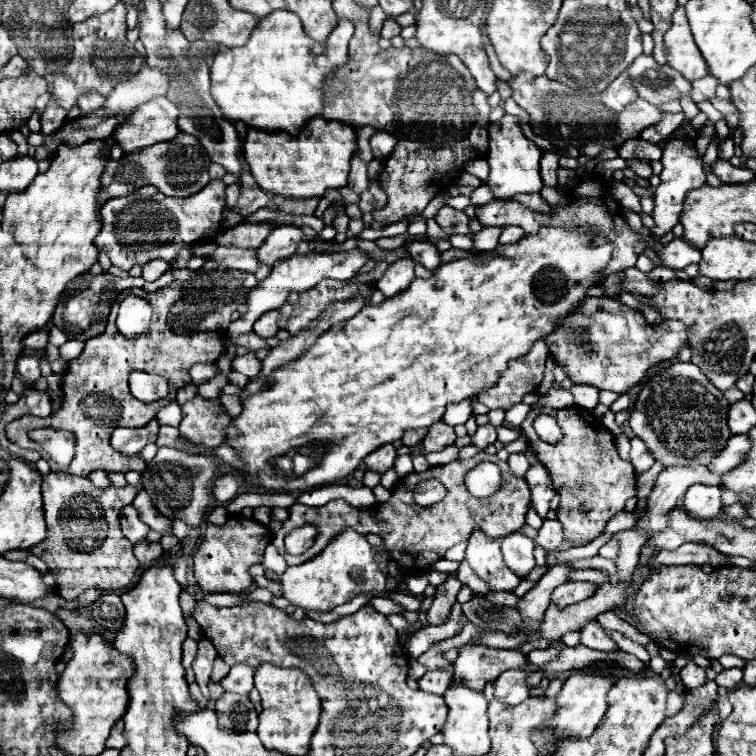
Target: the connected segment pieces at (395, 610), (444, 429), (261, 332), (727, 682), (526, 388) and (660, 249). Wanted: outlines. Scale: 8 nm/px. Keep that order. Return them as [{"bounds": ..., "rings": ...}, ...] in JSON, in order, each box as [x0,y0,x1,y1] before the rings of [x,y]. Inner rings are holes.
[{"bounds":[369,598,401,616],"rings":[[[373,598],[369,602],[369,606],[373,606],[377,612],[383,612],[385,616],[389,614],[401,614],[401,606],[389,598]]]},{"bounds":[423,420,455,452],"rings":[[[439,420],[437,424],[433,424],[433,428],[429,428],[425,440],[423,440],[423,446],[425,446],[425,452],[437,452],[437,450],[443,450],[445,446],[451,446],[453,440],[455,440],[455,432],[451,426],[447,426],[443,420]]]},{"bounds":[253,310,279,338],"rings":[[[269,310],[253,324],[253,332],[261,338],[271,338],[277,334],[277,320],[279,320],[279,310]]]},{"bounds":[715,670,743,690],"rings":[[[723,670],[721,674],[717,674],[717,678],[715,678],[715,682],[721,686],[721,688],[725,688],[725,690],[733,690],[733,688],[737,688],[739,684],[741,684],[741,680],[743,680],[743,670]]]},{"bounds":[477,340,547,410],"rings":[[[537,340],[525,356],[511,360],[505,372],[501,372],[501,380],[497,380],[493,388],[481,392],[477,400],[489,408],[505,410],[519,404],[525,394],[535,392],[539,388],[545,374],[547,354],[547,344],[543,340]]]},{"bounds":[655,238,701,270],"rings":[[[675,238],[673,242],[669,242],[667,246],[657,244],[655,252],[659,254],[663,266],[679,270],[685,268],[689,264],[695,264],[701,260],[701,250],[697,246],[691,246],[687,240],[683,238]]]}]

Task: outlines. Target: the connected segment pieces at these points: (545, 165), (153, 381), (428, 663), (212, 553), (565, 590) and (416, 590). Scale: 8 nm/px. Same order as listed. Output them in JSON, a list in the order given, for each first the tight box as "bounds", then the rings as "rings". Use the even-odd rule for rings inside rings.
[{"bounds":[541,152,559,186],"rings":[[[545,152],[543,158],[541,158],[541,176],[543,176],[543,182],[545,186],[557,186],[557,164],[559,156],[555,152]]]},{"bounds":[129,372,169,404],"rings":[[[132,372],[129,376],[129,388],[137,400],[146,404],[165,398],[169,394],[165,378],[146,372]]]},{"bounds":[417,646,449,670],"rings":[[[433,646],[433,648],[429,648],[427,652],[421,654],[421,656],[417,658],[417,662],[419,662],[419,664],[423,664],[427,670],[447,668],[447,666],[449,666],[449,662],[443,658],[443,654],[437,650],[437,646]]]},{"bounds":[195,516,271,592],"rings":[[[231,516],[227,524],[207,524],[203,542],[195,550],[195,580],[203,592],[243,592],[253,584],[249,568],[263,562],[263,552],[271,542],[271,528],[253,518]]]},{"bounds":[551,582,595,608],"rings":[[[565,582],[557,586],[551,594],[551,602],[557,604],[557,608],[567,608],[569,604],[581,602],[593,594],[595,586],[591,582]]]},{"bounds":[407,573,429,594],"rings":[[[425,573],[414,576],[414,580],[407,580],[407,588],[412,594],[423,594],[429,586],[429,582]]]}]

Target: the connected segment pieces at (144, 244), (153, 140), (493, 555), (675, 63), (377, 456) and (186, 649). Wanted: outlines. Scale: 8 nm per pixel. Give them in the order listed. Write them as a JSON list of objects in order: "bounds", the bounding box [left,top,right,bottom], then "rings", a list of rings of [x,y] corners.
[{"bounds":[95,180,223,270],"rings":[[[211,180],[201,192],[189,198],[169,198],[161,192],[149,200],[141,200],[137,194],[113,198],[101,208],[103,228],[95,238],[97,250],[105,252],[111,264],[121,270],[131,270],[135,264],[143,266],[155,258],[171,262],[183,246],[213,238],[221,230],[223,198],[223,180]]]},{"bounds":[113,96,180,154],"rings":[[[165,96],[153,98],[141,104],[137,112],[129,114],[127,120],[115,128],[113,140],[123,148],[123,154],[173,140],[173,136],[180,132],[178,115],[178,108]]]},{"bounds":[465,530,521,592],"rings":[[[475,530],[469,538],[465,560],[469,562],[473,572],[489,586],[491,592],[511,592],[521,582],[505,566],[499,540],[491,540],[479,530]]]},{"bounds":[665,8,707,80],"rings":[[[683,8],[675,10],[673,26],[665,34],[665,54],[667,64],[681,72],[687,80],[697,80],[707,74],[705,60],[691,36]]]},{"bounds":[363,444,397,474],"rings":[[[385,444],[385,446],[377,448],[377,452],[371,452],[363,462],[365,462],[365,466],[367,466],[371,472],[383,474],[385,470],[391,470],[391,468],[393,468],[395,456],[397,456],[395,446],[393,446],[393,444]]]},{"bounds":[183,638,197,668],"rings":[[[187,638],[187,640],[183,642],[183,666],[185,666],[185,668],[191,666],[195,654],[197,654],[197,640]]]}]

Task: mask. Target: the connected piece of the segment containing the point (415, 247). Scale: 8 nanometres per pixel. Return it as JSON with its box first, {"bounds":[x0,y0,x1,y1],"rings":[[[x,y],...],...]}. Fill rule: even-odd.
{"bounds":[407,240,441,270],"rings":[[[421,240],[421,242],[411,242],[407,244],[407,250],[411,254],[411,258],[419,264],[423,264],[427,270],[435,270],[441,264],[441,256],[435,244]]]}

